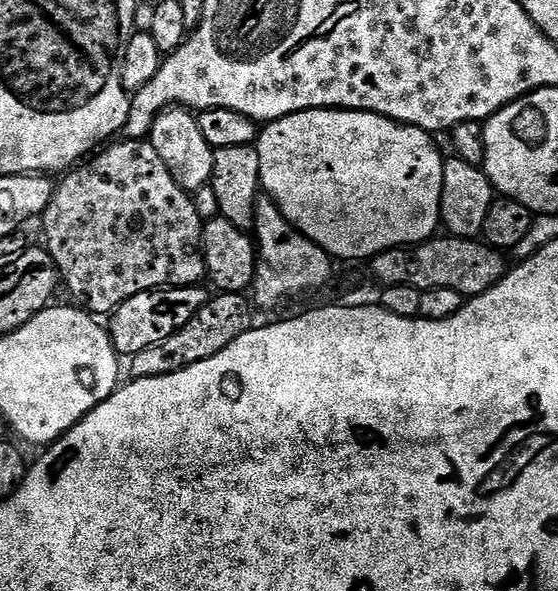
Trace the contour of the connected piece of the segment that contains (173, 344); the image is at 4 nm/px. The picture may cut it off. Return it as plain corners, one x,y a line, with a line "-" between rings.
219,293
208,298
205,306
181,329
177,329
173,337
169,337
164,343
149,345
149,349
141,349
141,353
130,356
129,363
132,371
130,374
137,379
165,377
189,365
197,365
197,361
217,357
221,349
229,349
229,345
233,345
237,337
251,330
253,326
251,311
253,312
252,300
243,293
237,295

